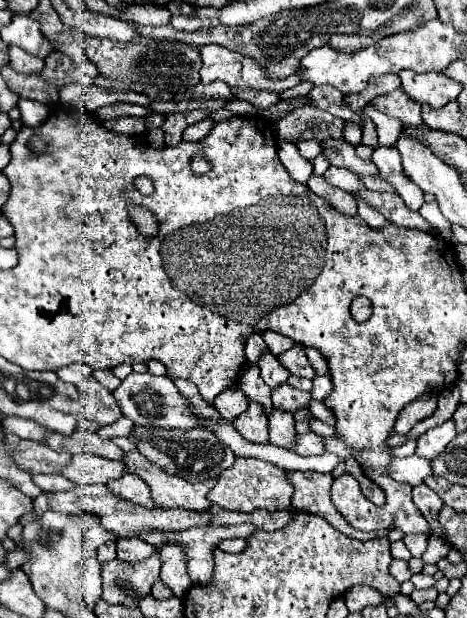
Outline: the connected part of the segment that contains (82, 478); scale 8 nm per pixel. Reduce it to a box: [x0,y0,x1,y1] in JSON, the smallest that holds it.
[61,453,123,485]

